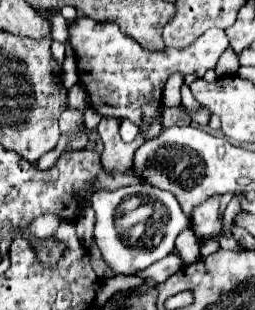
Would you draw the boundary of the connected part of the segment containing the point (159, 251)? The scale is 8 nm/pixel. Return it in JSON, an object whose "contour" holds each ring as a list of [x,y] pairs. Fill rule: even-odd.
{"contour":[[[137,184],[137,186],[125,186],[119,188],[115,192],[107,192],[107,190],[99,190],[95,192],[95,196],[91,198],[91,206],[95,210],[95,240],[97,246],[105,258],[105,262],[113,268],[113,274],[135,274],[137,270],[143,270],[147,266],[151,266],[153,262],[165,258],[173,248],[175,248],[175,238],[177,234],[189,226],[189,220],[185,218],[185,214],[179,208],[179,202],[175,196],[153,188],[149,184]],[[127,196],[141,196],[141,198],[153,198],[153,214],[147,220],[147,228],[145,232],[139,236],[139,242],[123,242],[123,238],[117,234],[115,230],[115,214],[119,204],[127,198]]]}

